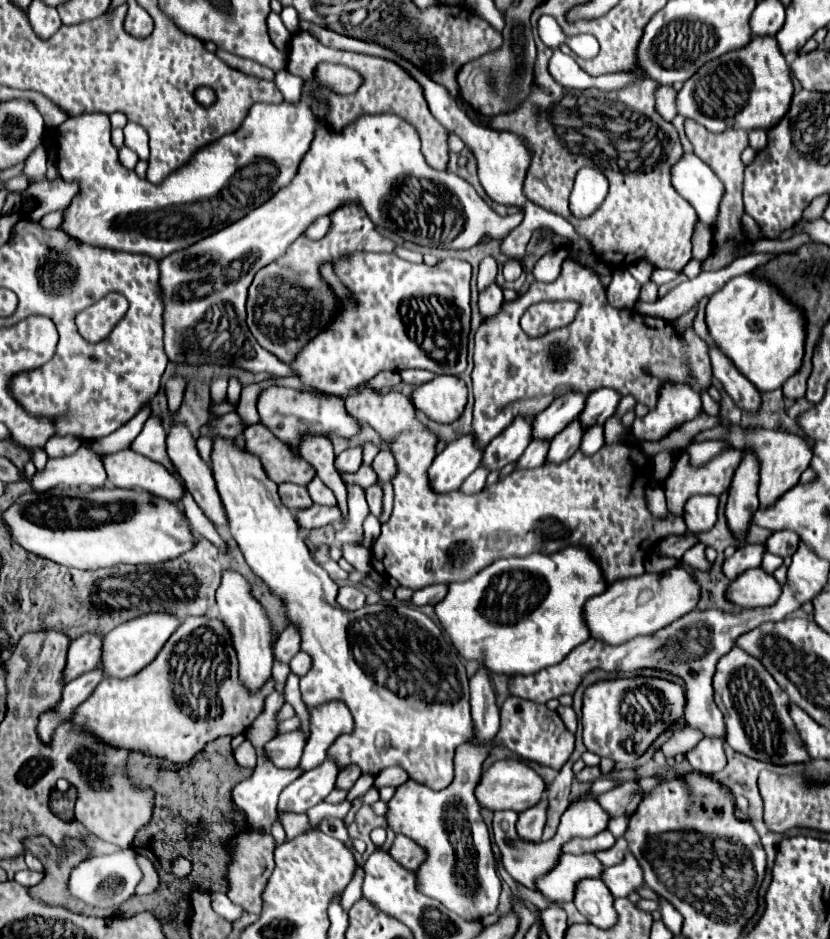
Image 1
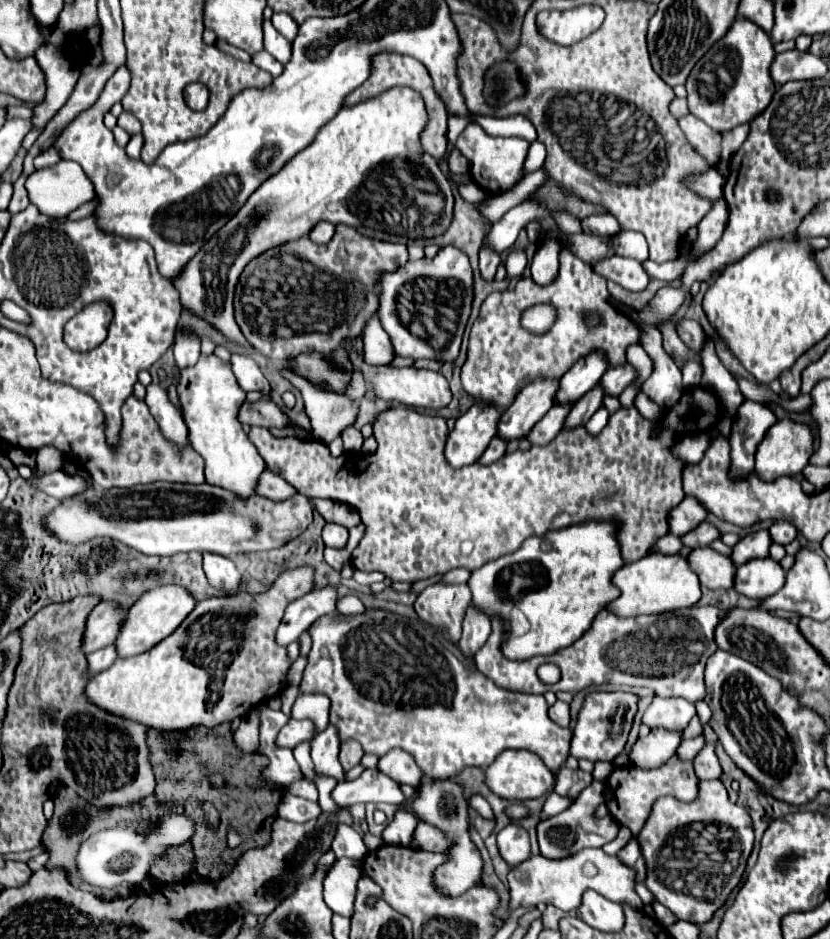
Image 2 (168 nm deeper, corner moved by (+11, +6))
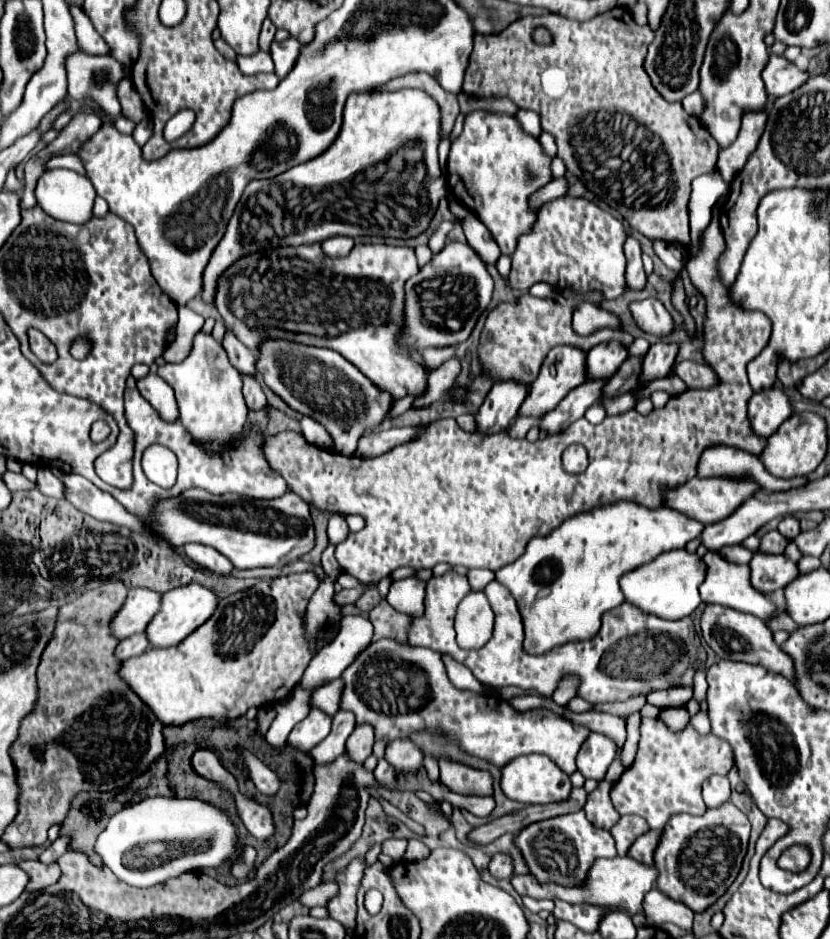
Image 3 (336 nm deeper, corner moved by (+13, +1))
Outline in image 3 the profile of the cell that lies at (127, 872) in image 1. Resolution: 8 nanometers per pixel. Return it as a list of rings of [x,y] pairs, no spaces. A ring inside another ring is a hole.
[[[147,797],[117,811],[97,839],[103,863],[127,885],[153,887],[185,873],[217,869],[239,857],[239,833],[227,811],[193,797]]]

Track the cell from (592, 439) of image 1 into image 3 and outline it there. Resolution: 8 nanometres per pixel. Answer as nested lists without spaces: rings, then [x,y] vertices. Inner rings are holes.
[[[595,403],[593,407],[589,407],[589,409],[587,409],[587,413],[585,413],[585,419],[587,419],[591,425],[601,423],[601,421],[605,419],[605,409],[603,409],[603,405]]]

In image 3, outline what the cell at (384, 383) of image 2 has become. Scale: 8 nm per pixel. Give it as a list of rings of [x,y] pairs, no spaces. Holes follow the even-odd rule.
[[[364,236],[355,239],[353,251],[347,257],[327,257],[319,243],[299,247],[273,247],[249,253],[237,259],[219,277],[215,289],[215,309],[221,313],[227,329],[253,351],[267,337],[285,337],[289,341],[327,347],[341,353],[379,389],[385,389],[393,399],[405,395],[421,395],[427,387],[425,371],[409,357],[409,347],[401,347],[399,331],[403,331],[405,283],[419,273],[415,249],[404,246],[401,239]]]

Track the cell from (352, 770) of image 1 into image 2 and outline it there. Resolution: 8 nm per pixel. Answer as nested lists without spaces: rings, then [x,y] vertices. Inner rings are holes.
[[[343,742],[343,744],[341,744],[339,762],[341,762],[341,766],[343,766],[345,772],[351,770],[353,766],[357,766],[359,760],[361,760],[361,756],[363,756],[363,750],[361,750],[359,742]]]

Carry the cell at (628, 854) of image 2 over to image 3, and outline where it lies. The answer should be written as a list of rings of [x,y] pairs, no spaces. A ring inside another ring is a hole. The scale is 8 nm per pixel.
[[[647,831],[645,835],[641,835],[629,849],[629,857],[645,863],[645,865],[653,865],[653,855],[655,855],[655,847],[659,845],[659,833],[661,831]]]

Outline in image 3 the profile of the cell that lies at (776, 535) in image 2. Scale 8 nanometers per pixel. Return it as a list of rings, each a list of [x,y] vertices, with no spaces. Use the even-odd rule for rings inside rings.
[[[793,515],[783,517],[783,521],[779,523],[779,527],[777,527],[777,529],[779,529],[779,533],[781,533],[781,535],[785,535],[787,539],[791,539],[791,541],[793,541],[793,539],[799,535],[799,531],[801,531],[801,529],[799,529],[799,519],[797,519],[797,517],[793,517]]]

